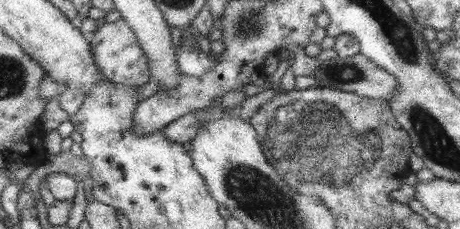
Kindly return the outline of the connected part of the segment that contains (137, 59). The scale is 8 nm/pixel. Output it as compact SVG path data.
M121 18L115 22L101 23L91 38L91 50L95 57L95 66L102 79L123 86L141 86L150 80L147 59L139 47L135 31Z

